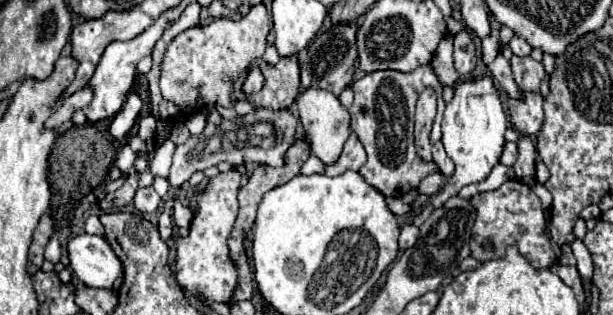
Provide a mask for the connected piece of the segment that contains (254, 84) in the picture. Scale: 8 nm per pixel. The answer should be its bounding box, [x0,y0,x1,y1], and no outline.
[242,69,264,93]

